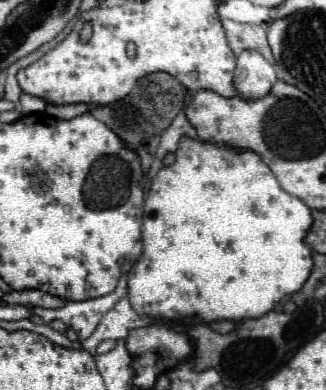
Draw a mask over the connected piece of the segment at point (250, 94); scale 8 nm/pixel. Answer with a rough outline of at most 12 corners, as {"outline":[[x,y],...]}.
{"outline":[[259,52],[237,56],[233,86],[241,98],[263,98],[277,82]]}

